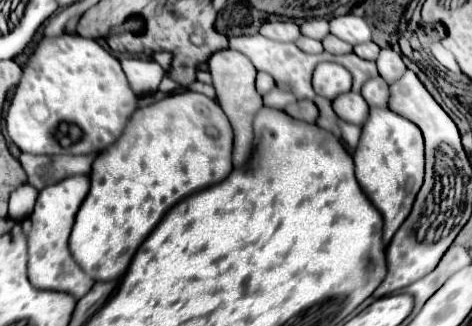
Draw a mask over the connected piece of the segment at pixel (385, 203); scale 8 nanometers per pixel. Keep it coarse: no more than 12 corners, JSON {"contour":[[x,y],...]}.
{"contour":[[371,108],[353,154],[361,190],[383,216],[383,244],[423,184],[423,136]]}

